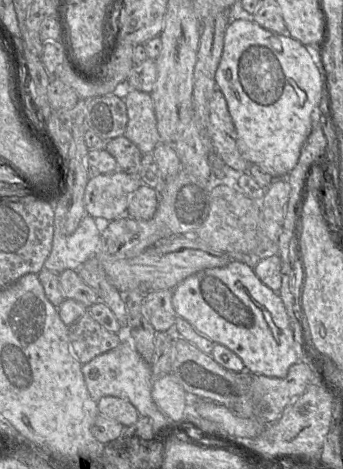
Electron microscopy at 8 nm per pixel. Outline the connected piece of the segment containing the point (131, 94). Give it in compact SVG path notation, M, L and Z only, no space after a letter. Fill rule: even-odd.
M128 89L125 104L128 123L124 136L135 144L142 154L152 153L161 142L151 95L147 92Z

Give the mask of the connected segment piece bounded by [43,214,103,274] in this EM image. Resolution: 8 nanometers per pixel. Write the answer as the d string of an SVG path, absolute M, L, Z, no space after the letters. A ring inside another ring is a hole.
M85 215L75 232L71 235L64 235L59 232L59 230L55 229L54 224L54 235L53 235L53 243L52 250L44 262L45 269L60 274L64 270L78 270L88 259L101 254L101 233L102 233L103 224L91 217L90 215Z

